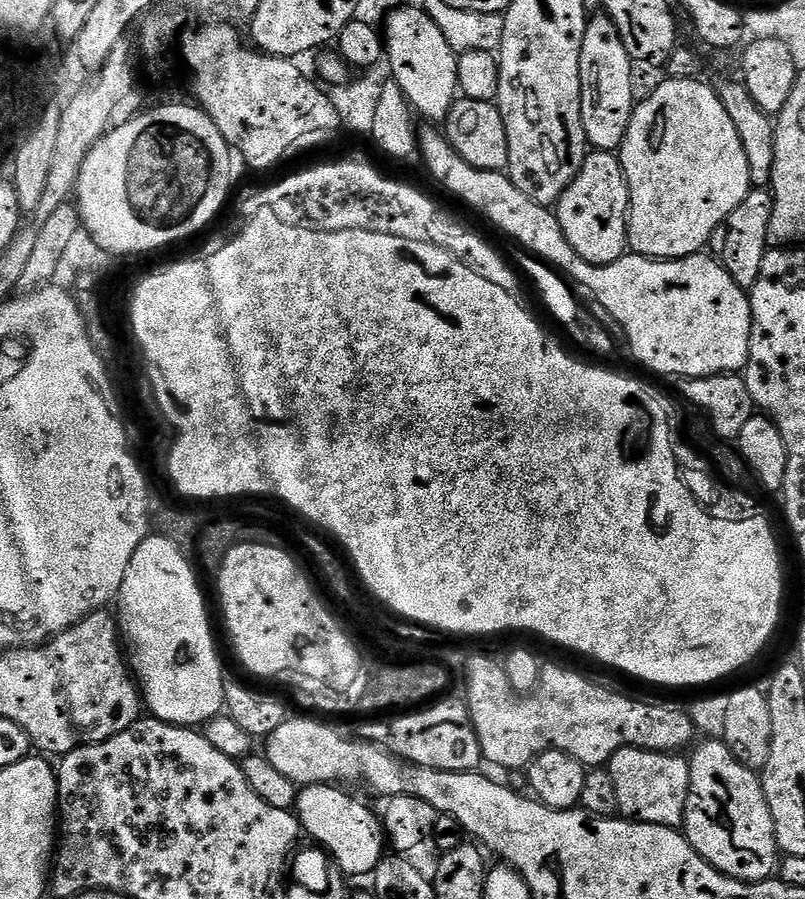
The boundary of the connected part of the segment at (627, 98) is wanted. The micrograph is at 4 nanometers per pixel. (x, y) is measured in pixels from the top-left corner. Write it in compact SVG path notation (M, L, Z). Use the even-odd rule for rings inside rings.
M606 14L588 17L586 38L582 38L582 130L586 130L589 145L598 152L616 152L626 138L632 111L638 95L632 89L634 61L618 34L618 26Z

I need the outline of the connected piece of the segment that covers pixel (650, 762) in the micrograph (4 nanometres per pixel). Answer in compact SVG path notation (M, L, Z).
M620 748L606 767L610 778L614 778L614 790L618 790L619 815L623 819L674 829L683 825L690 790L690 763L683 755L651 752L645 748Z

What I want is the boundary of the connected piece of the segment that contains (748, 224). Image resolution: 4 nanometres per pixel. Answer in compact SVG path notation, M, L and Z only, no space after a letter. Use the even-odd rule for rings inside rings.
M753 190L736 209L714 230L710 241L711 255L738 282L738 286L751 290L762 274L762 262L770 251L768 231L772 213L772 193L768 190Z

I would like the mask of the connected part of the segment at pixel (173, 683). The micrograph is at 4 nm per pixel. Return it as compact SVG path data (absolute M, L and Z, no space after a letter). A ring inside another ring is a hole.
M149 534L134 552L130 566L126 566L124 577L118 589L120 612L118 627L126 649L126 660L138 681L143 703L153 717L167 724L181 726L203 726L225 711L224 668L216 653L216 640L212 637L212 624L208 621L210 610L200 605L196 596L196 584L188 564L180 560L181 551L164 535Z

